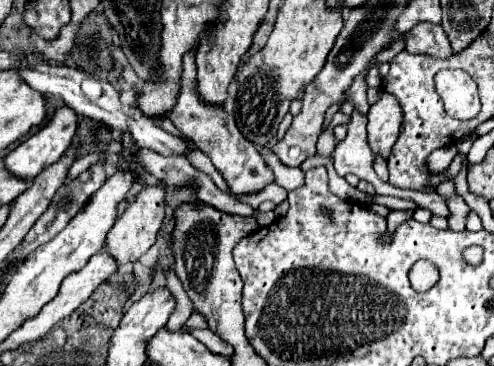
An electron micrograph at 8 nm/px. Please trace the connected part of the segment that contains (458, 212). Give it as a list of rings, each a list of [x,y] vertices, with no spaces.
[[[460,198],[460,202],[456,202],[458,206],[456,204],[450,206],[450,202],[448,202],[448,210],[450,210],[448,230],[466,230],[466,220],[468,220],[468,214],[470,214],[470,206],[462,198]]]

